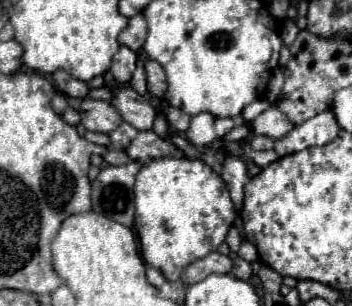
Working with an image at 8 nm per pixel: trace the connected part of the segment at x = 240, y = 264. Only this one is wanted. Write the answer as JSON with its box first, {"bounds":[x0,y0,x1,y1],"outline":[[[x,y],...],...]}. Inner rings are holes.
{"bounds":[233,257,251,281],"outline":[[[237,257],[237,259],[233,261],[233,275],[235,275],[237,279],[241,279],[241,281],[247,281],[247,279],[251,277],[251,263],[247,263],[245,259]]]}

